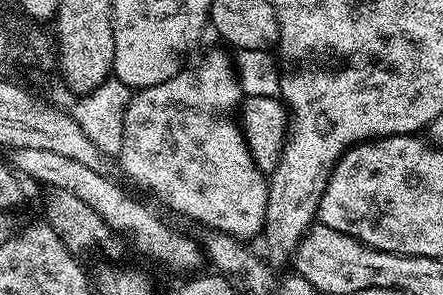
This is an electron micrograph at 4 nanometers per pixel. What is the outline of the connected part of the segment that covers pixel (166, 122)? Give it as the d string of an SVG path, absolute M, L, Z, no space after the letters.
M214 49L211 53L206 53L202 57L202 62L195 69L191 67L183 68L181 73L177 73L172 79L164 79L164 83L156 83L156 87L144 87L137 90L131 96L126 105L123 115L123 145L116 156L118 162L122 164L122 173L138 189L143 189L146 193L151 193L156 200L162 205L167 205L174 213L179 213L182 217L187 217L190 221L195 221L198 225L207 225L207 230L215 233L226 233L229 237L247 239L254 237L263 232L266 223L266 208L268 207L268 177L263 173L258 165L252 159L250 148L246 146L246 136L241 131L239 122L230 118L230 112L237 110L244 100L244 94L238 74L234 67L231 54L229 52L221 53L220 50Z

